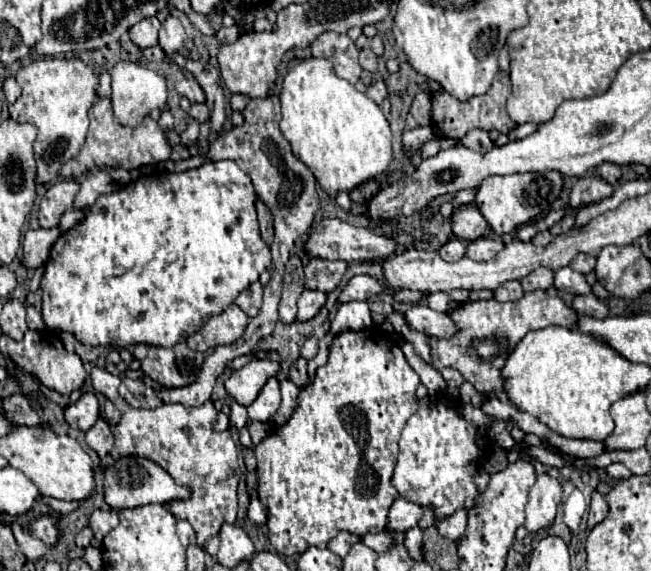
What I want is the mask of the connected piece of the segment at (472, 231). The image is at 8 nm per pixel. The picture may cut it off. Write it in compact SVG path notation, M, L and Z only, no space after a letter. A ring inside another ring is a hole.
M457 205L451 217L451 227L453 233L459 239L465 241L475 241L479 237L483 237L489 229L489 223L485 221L485 217L479 213L477 205Z

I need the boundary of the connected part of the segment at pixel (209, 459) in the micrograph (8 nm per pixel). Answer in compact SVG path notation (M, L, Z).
M117 395L113 403L121 411L121 419L111 425L111 433L115 435L111 457L115 461L129 455L151 459L161 465L177 485L191 491L189 499L171 501L169 509L177 519L185 519L193 525L197 545L205 547L207 541L219 533L223 523L235 523L241 467L231 433L215 431L219 411L213 407L213 401L205 401L201 407L161 405L157 409L135 409Z

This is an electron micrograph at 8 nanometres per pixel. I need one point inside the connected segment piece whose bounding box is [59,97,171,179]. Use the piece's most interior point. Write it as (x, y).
(109, 144)

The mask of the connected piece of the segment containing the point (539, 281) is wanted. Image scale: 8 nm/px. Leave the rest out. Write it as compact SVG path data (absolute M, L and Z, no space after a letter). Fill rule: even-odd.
M537 269L535 273L531 273L531 277L525 277L521 281L521 285L525 291L535 291L535 289L549 291L553 287L553 279L555 279L555 275L551 269Z

